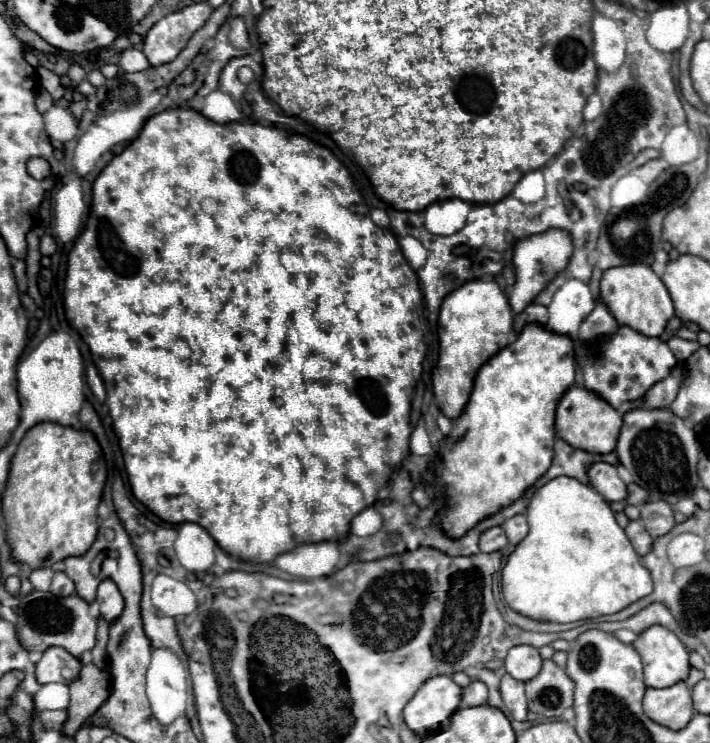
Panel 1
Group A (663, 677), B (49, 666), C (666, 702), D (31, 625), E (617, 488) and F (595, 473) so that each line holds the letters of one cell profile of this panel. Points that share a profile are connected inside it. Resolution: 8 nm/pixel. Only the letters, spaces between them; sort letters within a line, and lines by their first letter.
A
B
C
D
E F

